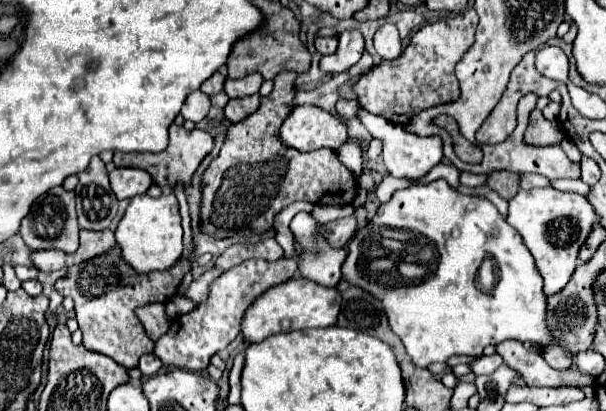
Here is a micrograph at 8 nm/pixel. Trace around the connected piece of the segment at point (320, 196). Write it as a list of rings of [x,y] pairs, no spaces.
[[[279,73],[275,77],[275,87],[271,95],[261,97],[259,109],[249,115],[245,121],[239,123],[229,123],[227,125],[227,135],[223,141],[223,147],[217,155],[217,159],[211,161],[211,165],[205,169],[201,177],[201,187],[203,187],[203,199],[201,199],[201,231],[231,231],[233,233],[265,233],[273,229],[273,219],[279,211],[283,211],[289,203],[295,201],[309,201],[313,205],[349,205],[353,203],[357,195],[357,183],[353,173],[339,161],[337,153],[333,149],[317,149],[317,151],[297,151],[291,147],[285,147],[279,141],[279,127],[287,119],[287,115],[293,109],[293,97],[295,97],[295,79],[299,73]]]

